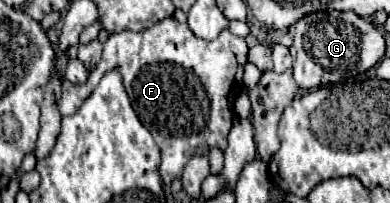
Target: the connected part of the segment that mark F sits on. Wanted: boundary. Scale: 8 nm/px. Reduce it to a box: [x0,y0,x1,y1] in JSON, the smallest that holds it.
[96,18,248,184]

